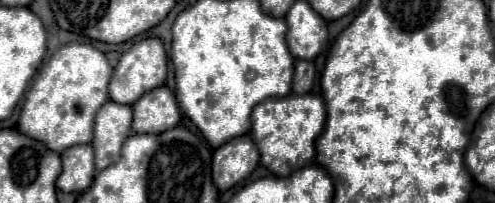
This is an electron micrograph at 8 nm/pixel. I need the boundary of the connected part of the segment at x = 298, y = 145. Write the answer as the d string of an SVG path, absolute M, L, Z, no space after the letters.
M291 93L281 99L267 99L259 103L251 113L251 121L253 121L251 135L261 153L261 163L277 177L289 177L293 171L309 165L315 157L315 141L325 127L325 103L317 95L293 95Z

